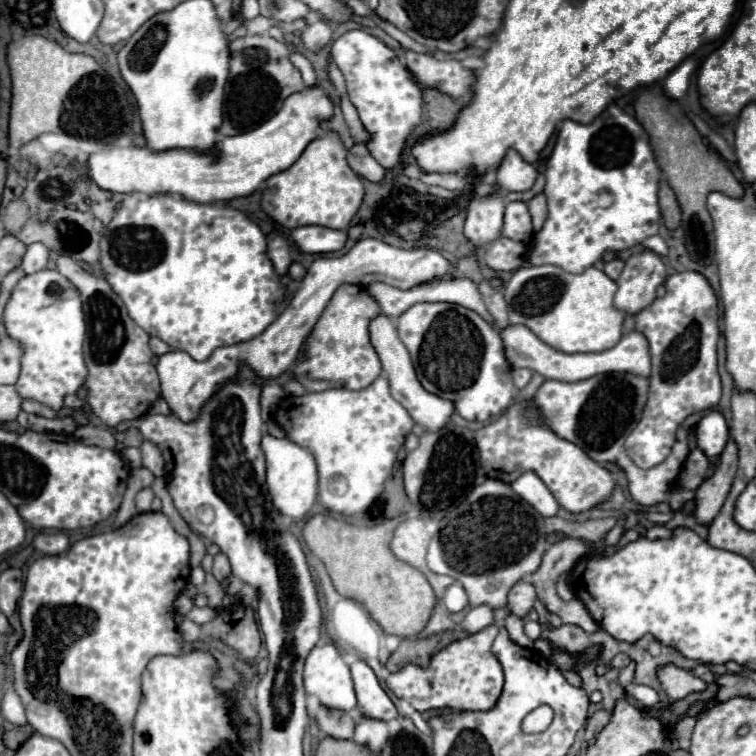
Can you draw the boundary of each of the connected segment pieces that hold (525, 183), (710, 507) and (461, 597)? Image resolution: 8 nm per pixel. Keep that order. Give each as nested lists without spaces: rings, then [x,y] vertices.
[[[509,150],[497,170],[497,182],[503,192],[527,192],[535,184],[537,170],[515,150]]]
[[[729,440],[721,454],[721,464],[717,466],[715,474],[697,488],[695,518],[699,524],[709,526],[715,520],[729,494],[735,472],[737,472],[737,446],[733,440]]]
[[[459,584],[447,586],[447,590],[443,594],[443,602],[445,602],[445,608],[449,612],[459,612],[459,610],[463,610],[469,604],[467,602],[467,594],[465,594],[463,586],[459,586]]]

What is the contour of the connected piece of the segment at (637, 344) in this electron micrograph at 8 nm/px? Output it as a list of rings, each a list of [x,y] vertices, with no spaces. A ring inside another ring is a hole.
[[[509,326],[501,332],[501,340],[505,344],[507,360],[513,368],[529,368],[547,380],[561,380],[561,382],[579,382],[587,380],[597,374],[609,372],[629,372],[635,376],[647,376],[651,372],[647,340],[639,332],[625,334],[611,350],[595,352],[595,354],[563,354],[545,342],[541,342],[527,326]]]

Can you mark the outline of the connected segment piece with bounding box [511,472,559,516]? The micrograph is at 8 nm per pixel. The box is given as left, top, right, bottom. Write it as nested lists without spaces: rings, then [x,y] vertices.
[[[535,472],[521,474],[511,488],[515,494],[519,494],[525,502],[529,502],[541,516],[555,516],[559,510],[559,504],[551,490],[545,486],[545,482]]]

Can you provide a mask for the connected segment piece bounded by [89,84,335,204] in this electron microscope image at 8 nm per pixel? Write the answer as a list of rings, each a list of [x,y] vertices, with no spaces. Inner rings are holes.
[[[321,84],[307,86],[301,92],[285,98],[283,106],[263,126],[229,138],[221,138],[211,154],[197,154],[191,150],[151,152],[147,148],[119,148],[99,152],[89,158],[89,176],[109,192],[139,192],[153,194],[181,194],[199,204],[215,200],[231,200],[255,192],[269,176],[287,170],[307,144],[317,138],[323,122],[333,118],[333,102]]]

